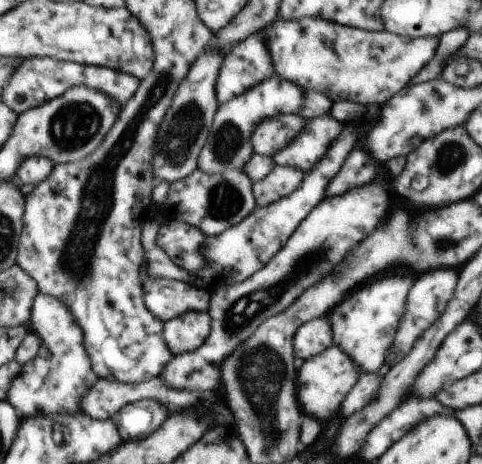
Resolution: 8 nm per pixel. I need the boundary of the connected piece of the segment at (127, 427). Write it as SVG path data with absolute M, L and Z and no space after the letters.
M139 400L120 408L112 420L118 420L115 424L122 441L136 441L150 436L166 418L168 410L164 404L154 400Z

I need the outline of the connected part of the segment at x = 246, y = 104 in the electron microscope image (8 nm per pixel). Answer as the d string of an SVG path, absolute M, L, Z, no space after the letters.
M278 75L262 80L260 84L248 88L244 94L219 105L208 140L198 156L198 168L202 172L210 174L220 174L220 172L230 169L242 169L242 166L252 158L254 152L252 144L250 144L250 136L262 120L284 113L298 114L305 119L323 117L324 114L330 114L333 104L333 101L328 98L322 92L304 90Z

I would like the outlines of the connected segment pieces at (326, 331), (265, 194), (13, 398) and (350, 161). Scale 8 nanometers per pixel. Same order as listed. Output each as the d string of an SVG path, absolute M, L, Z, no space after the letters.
M326 316L301 324L292 338L294 354L303 360L316 356L332 344L332 328Z
M275 165L270 174L262 180L254 182L252 192L255 204L258 207L265 207L268 204L290 196L296 188L300 188L305 173L300 168Z
M37 294L27 327L39 336L40 350L38 356L25 365L24 372L10 384L6 401L19 413L21 420L30 420L32 416L38 416L38 412L46 416L80 412L80 398L97 383L99 377L92 370L90 356L83 345L82 330L74 324L70 310L52 296Z
M356 147L342 163L338 174L332 178L332 182L326 186L325 196L340 196L350 188L364 186L374 180L374 158L366 154L366 148Z

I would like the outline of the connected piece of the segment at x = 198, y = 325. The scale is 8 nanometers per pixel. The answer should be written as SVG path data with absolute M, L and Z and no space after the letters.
M184 312L164 323L163 336L174 355L198 350L210 334L208 312Z

